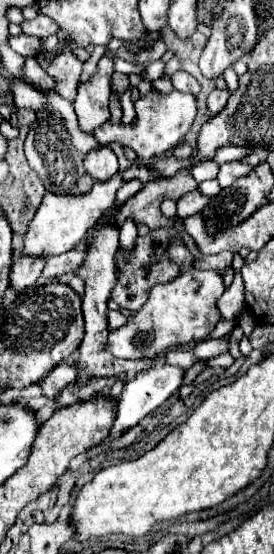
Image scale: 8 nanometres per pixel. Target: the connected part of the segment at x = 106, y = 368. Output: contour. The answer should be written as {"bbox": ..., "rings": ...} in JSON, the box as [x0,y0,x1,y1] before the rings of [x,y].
{"bbox":[73,180,196,384],"rings":[[[131,180],[131,182],[125,182],[119,190],[117,190],[117,198],[115,198],[115,204],[113,208],[109,208],[101,220],[97,222],[97,228],[89,230],[87,238],[85,238],[85,260],[81,264],[81,268],[73,270],[75,276],[81,276],[85,280],[85,294],[83,294],[83,316],[85,316],[85,338],[79,346],[79,352],[77,352],[77,368],[79,368],[79,376],[77,376],[77,384],[85,384],[89,378],[93,376],[121,376],[121,374],[127,374],[127,372],[137,372],[137,370],[143,370],[143,368],[150,368],[155,365],[155,362],[159,358],[163,358],[170,351],[192,351],[196,343],[189,343],[167,349],[160,356],[155,359],[139,359],[139,360],[122,360],[111,356],[109,352],[103,352],[103,346],[105,346],[105,340],[109,336],[109,330],[107,330],[107,300],[109,300],[109,292],[113,290],[113,284],[117,282],[115,280],[115,250],[119,248],[119,228],[115,224],[115,210],[121,208],[121,204],[125,204],[125,200],[133,198],[139,190],[143,188],[143,182],[139,180]]]}

